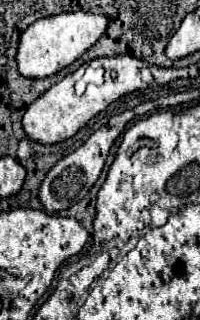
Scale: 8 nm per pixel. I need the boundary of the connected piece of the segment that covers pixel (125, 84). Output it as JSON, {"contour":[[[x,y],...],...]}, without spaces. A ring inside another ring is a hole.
{"contour":[[[129,54],[113,56],[113,58],[101,58],[101,66],[105,70],[105,82],[103,82],[103,86],[89,86],[85,90],[85,94],[77,96],[73,86],[77,82],[77,74],[79,72],[73,72],[73,74],[65,76],[61,82],[57,82],[55,86],[51,86],[43,96],[39,96],[27,108],[27,112],[23,114],[23,130],[25,130],[25,134],[31,140],[39,142],[39,144],[57,144],[61,140],[71,138],[95,114],[99,114],[101,110],[105,110],[111,102],[115,102],[123,94],[147,88],[147,84],[141,80],[141,72],[139,72],[145,66],[145,62],[139,60],[139,58],[131,58]],[[113,72],[115,72],[115,78],[111,76]]]}

